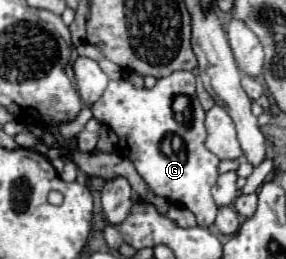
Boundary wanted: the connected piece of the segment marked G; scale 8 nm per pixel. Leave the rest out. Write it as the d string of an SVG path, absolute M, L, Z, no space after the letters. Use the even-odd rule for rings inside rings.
M176 71L162 77L152 89L134 87L126 79L110 81L104 95L92 105L92 115L118 135L118 149L136 165L136 171L156 195L190 209L202 227L214 223L218 207L210 191L220 175L220 159L204 147L204 111L196 99L196 79L192 71ZM178 95L190 99L192 117L188 123L176 121L176 113L172 111L172 103Z

